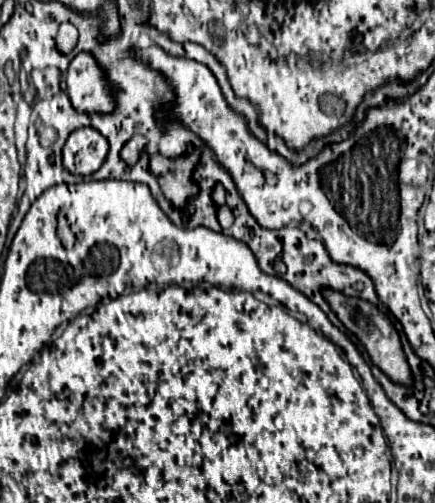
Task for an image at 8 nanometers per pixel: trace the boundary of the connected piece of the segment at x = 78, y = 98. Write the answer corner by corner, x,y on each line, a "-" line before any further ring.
78,53
66,71
66,93
78,113
112,113
116,91
92,53

